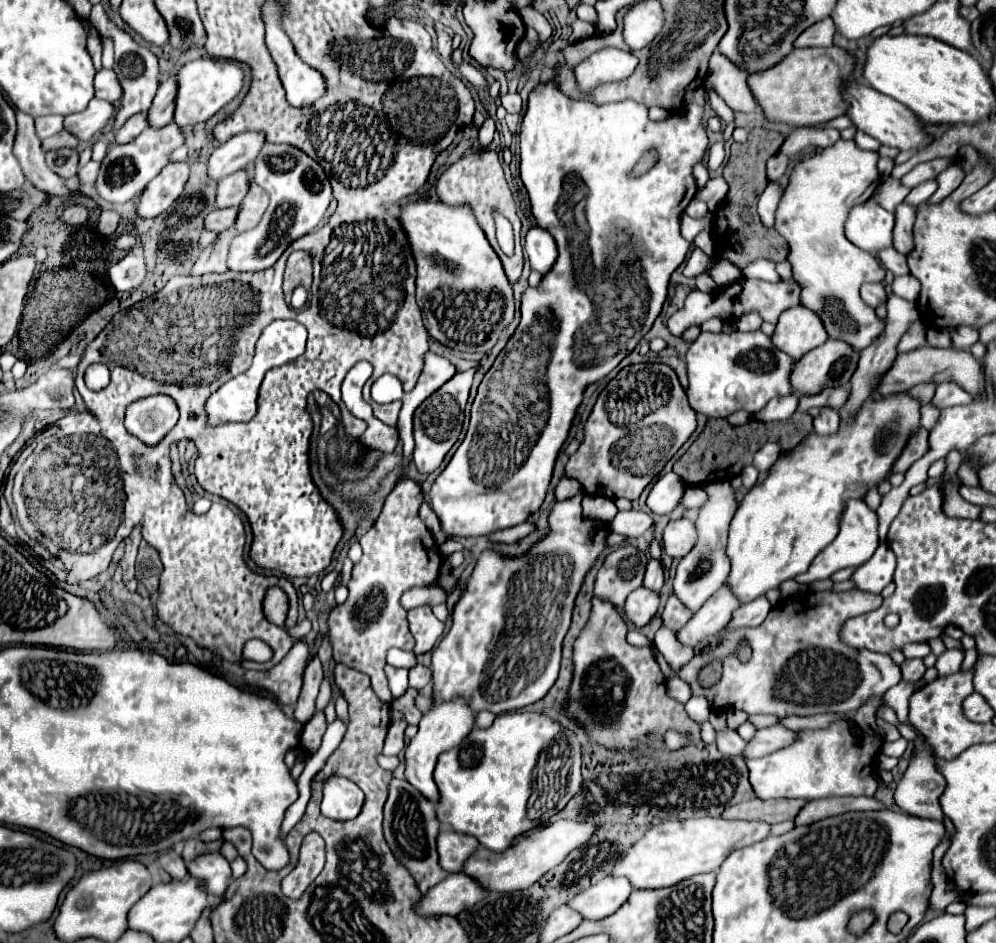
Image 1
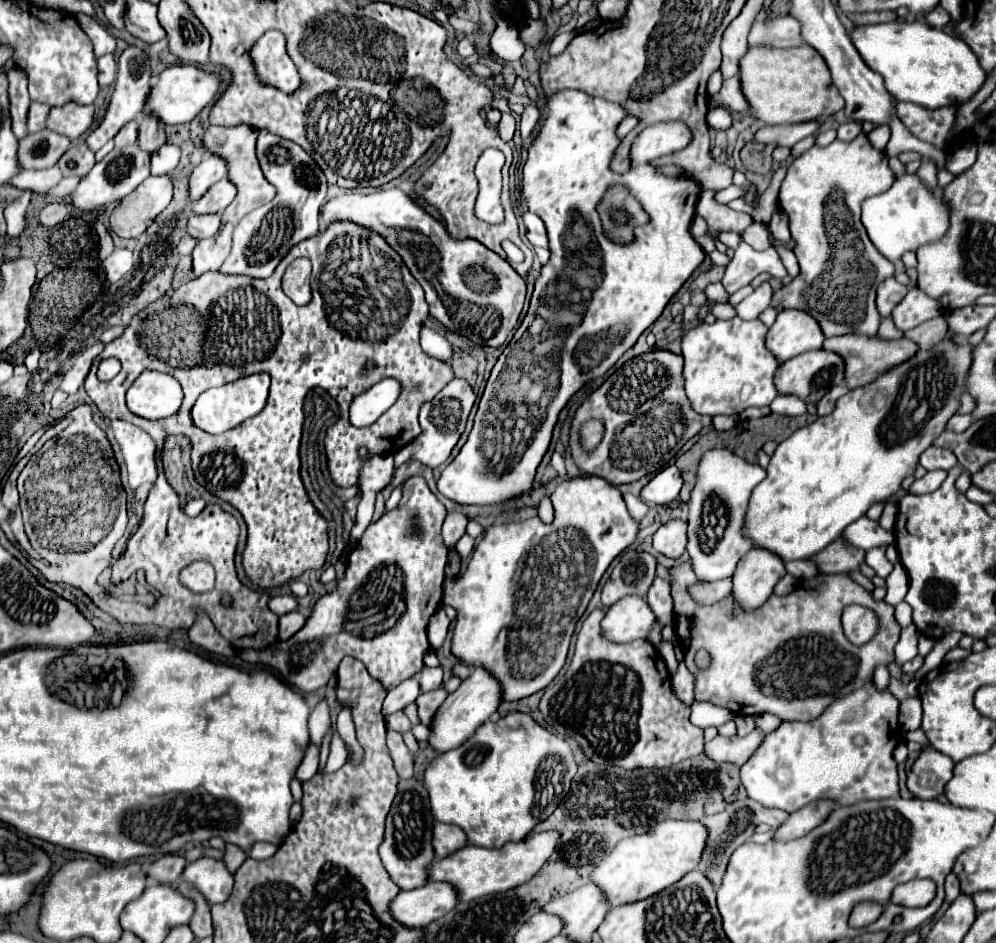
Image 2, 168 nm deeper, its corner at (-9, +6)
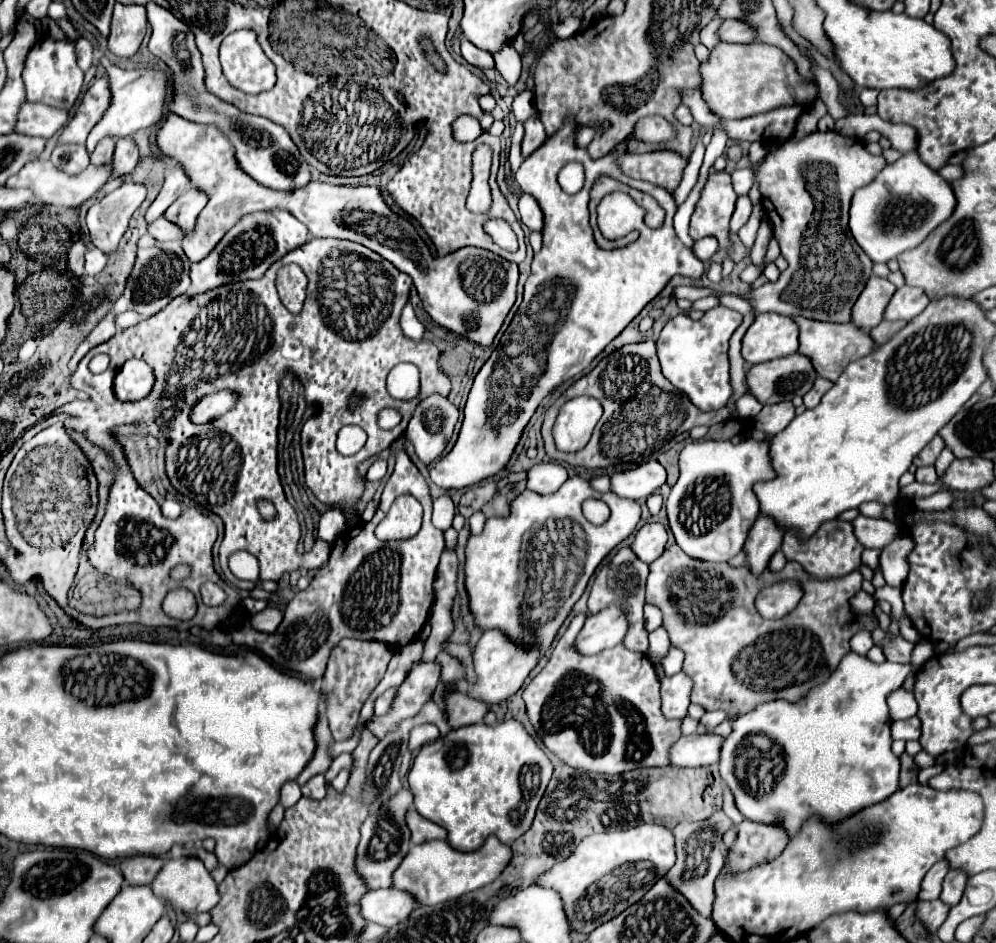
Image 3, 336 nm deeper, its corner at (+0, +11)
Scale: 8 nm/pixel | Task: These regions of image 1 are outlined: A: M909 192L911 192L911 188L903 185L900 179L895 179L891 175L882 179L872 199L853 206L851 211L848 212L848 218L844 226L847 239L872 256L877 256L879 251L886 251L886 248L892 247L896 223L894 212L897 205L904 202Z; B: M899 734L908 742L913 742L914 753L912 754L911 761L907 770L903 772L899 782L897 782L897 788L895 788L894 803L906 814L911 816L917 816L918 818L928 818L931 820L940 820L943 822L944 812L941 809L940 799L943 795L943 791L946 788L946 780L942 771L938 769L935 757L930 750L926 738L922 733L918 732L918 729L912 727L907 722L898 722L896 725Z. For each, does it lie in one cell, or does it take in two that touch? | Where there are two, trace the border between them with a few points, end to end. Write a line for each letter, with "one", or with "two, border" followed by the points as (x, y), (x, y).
A: two, border (872, 200), (883, 206), (893, 213)
B: one

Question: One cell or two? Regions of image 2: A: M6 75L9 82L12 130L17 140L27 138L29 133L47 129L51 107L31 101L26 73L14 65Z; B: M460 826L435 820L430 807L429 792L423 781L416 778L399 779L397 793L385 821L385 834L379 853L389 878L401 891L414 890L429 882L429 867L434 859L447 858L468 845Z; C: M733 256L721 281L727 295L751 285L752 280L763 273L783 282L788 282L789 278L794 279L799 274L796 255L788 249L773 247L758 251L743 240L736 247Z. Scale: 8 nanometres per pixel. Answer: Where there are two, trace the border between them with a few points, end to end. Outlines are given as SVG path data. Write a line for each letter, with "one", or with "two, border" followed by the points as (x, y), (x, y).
A: two, border (31, 101), (27, 111), (26, 123), (29, 132)
B: two, border (436, 820), (432, 827), (432, 845), (435, 858)
C: two, border (777, 248), (776, 251), (786, 269), (788, 278)

